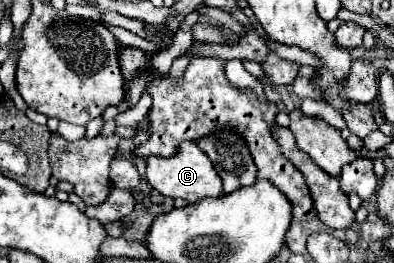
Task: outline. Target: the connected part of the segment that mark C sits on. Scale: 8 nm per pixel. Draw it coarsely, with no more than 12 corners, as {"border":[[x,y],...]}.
{"border":[[185,141],[149,157],[147,181],[167,197],[221,197],[213,163]]}

